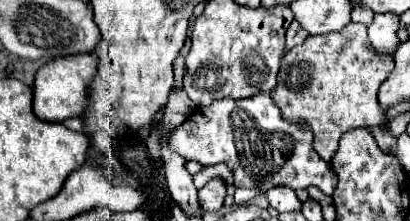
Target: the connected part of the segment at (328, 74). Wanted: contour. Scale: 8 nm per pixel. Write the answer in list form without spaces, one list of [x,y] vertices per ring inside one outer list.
[[[348,23],[338,33],[328,35],[312,35],[302,45],[286,51],[282,57],[282,71],[278,73],[278,87],[270,93],[274,103],[282,109],[284,119],[290,121],[306,121],[312,127],[316,153],[330,163],[338,151],[338,141],[344,133],[364,127],[378,127],[386,123],[386,109],[380,105],[376,93],[380,83],[386,79],[386,75],[394,69],[394,57],[376,53],[374,47],[370,47],[366,37],[366,25],[362,23]]]

